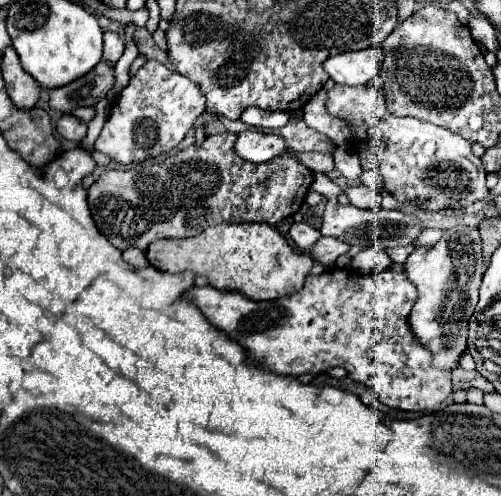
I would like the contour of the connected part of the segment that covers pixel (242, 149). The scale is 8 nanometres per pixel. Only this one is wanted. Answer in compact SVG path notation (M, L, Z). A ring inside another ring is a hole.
M262 131L238 133L234 149L242 159L252 163L266 163L290 151L284 137L276 133L262 133Z

